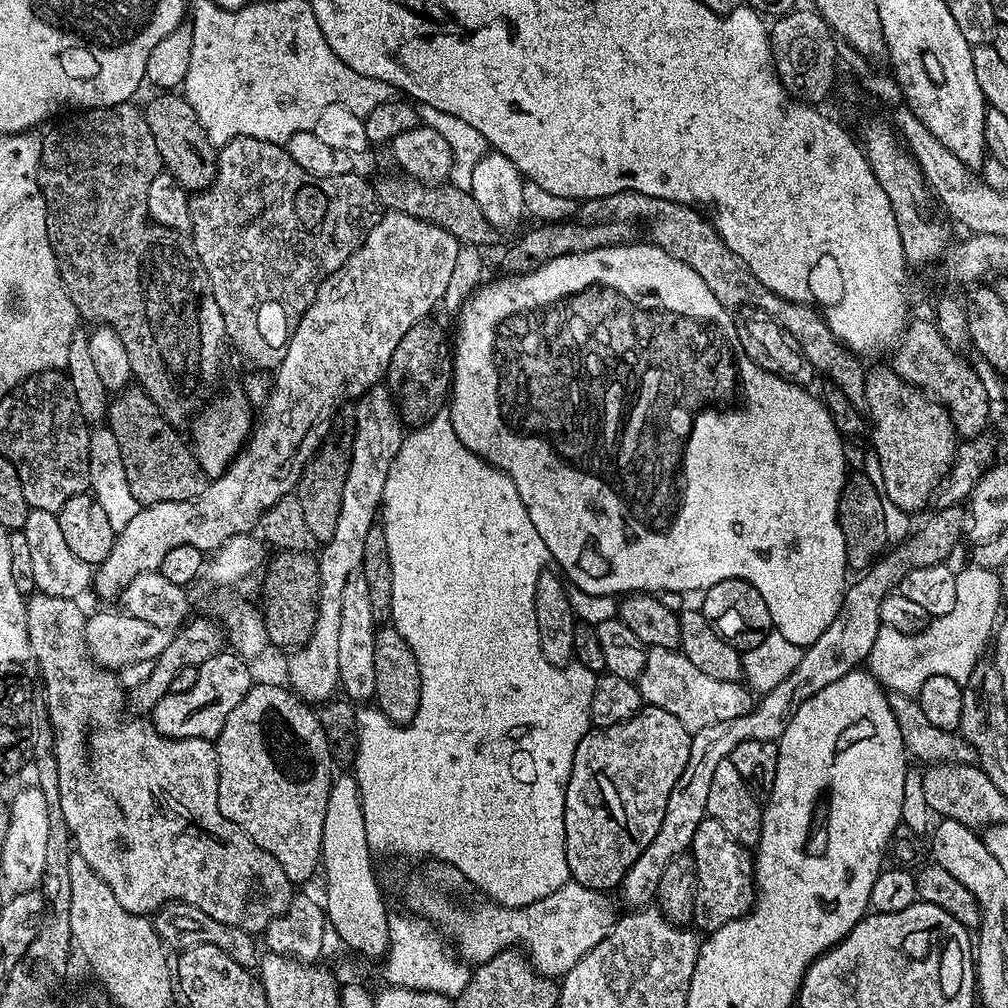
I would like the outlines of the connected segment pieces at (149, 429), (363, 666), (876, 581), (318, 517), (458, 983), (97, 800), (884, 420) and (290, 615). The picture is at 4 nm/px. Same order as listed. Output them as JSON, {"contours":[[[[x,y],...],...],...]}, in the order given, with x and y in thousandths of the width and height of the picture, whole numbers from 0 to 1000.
{"contours":[[[[128,383],[108,396],[105,423],[117,435],[117,446],[121,446],[121,463],[125,466],[125,478],[129,478],[129,490],[140,502],[157,498],[185,498],[204,490],[208,474],[194,457],[194,449],[178,433],[176,426],[157,407],[143,386]]],[[[360,566],[352,567],[339,585],[339,617],[335,621],[335,661],[337,683],[346,695],[365,696],[373,689],[371,685],[371,633],[375,617],[367,601],[367,585],[363,582]]],[[[952,500],[933,504],[927,508],[929,509],[917,517],[910,528],[892,545],[886,543],[880,547],[854,570],[856,572],[853,575],[846,574],[842,578],[837,588],[837,596],[827,613],[827,617],[823,617],[823,621],[819,621],[818,627],[812,632],[812,637],[797,644],[792,661],[788,661],[786,668],[780,673],[776,673],[776,677],[772,677],[772,681],[768,681],[768,685],[757,688],[740,708],[689,726],[685,740],[685,752],[681,756],[681,764],[677,764],[673,776],[669,776],[669,784],[665,784],[665,796],[661,796],[661,808],[657,808],[657,819],[653,819],[653,827],[649,827],[645,839],[641,839],[641,843],[637,843],[637,847],[633,847],[633,855],[629,855],[629,859],[625,859],[625,863],[619,869],[619,876],[613,882],[614,888],[619,888],[620,895],[624,897],[622,899],[624,902],[634,903],[644,900],[651,892],[653,874],[657,872],[661,859],[665,859],[665,855],[669,855],[669,851],[680,848],[686,842],[688,823],[692,823],[692,819],[700,813],[700,792],[704,788],[704,772],[708,768],[708,760],[712,760],[712,756],[723,753],[728,740],[732,740],[732,736],[740,736],[741,734],[773,735],[780,720],[784,720],[784,712],[788,712],[792,700],[796,700],[796,696],[800,696],[800,692],[808,692],[808,688],[812,688],[812,685],[819,685],[819,681],[823,681],[823,677],[831,677],[831,673],[850,666],[860,656],[874,622],[873,601],[882,588],[888,586],[897,572],[907,564],[938,559],[941,555],[940,552],[945,548],[953,532],[957,531],[960,510],[957,503]]],[[[341,403],[329,416],[329,425],[323,431],[320,440],[311,452],[310,457],[302,463],[293,491],[300,498],[300,510],[312,529],[314,538],[325,536],[331,530],[331,522],[337,509],[339,482],[345,469],[345,454],[349,451],[349,439],[353,430],[353,410],[348,404]]],[[[389,907],[385,910],[385,942],[379,952],[381,968],[385,971],[382,973],[391,980],[406,980],[453,989],[464,976],[465,957],[449,947],[441,930],[434,927],[428,917],[418,913],[416,909],[400,908]]],[[[36,587],[27,592],[28,604],[26,605],[26,625],[30,629],[30,641],[32,642],[31,654],[36,655],[40,662],[40,671],[44,674],[44,695],[43,699],[48,708],[50,720],[52,722],[54,746],[58,758],[58,781],[61,800],[58,803],[59,809],[63,809],[63,817],[67,820],[69,828],[75,832],[74,844],[109,879],[109,884],[113,886],[113,891],[117,891],[121,903],[129,903],[129,907],[150,910],[162,897],[170,897],[176,893],[182,897],[192,899],[200,903],[200,907],[208,907],[216,915],[224,915],[224,919],[236,919],[240,923],[251,927],[261,926],[272,911],[276,911],[286,901],[286,896],[292,891],[292,878],[284,871],[284,863],[276,859],[276,855],[252,831],[247,829],[237,821],[232,815],[228,815],[216,804],[216,756],[214,755],[214,739],[209,734],[200,732],[165,732],[157,723],[151,719],[147,712],[130,712],[125,716],[121,715],[117,709],[125,700],[125,687],[121,682],[118,672],[110,665],[100,663],[93,658],[87,650],[87,642],[83,636],[83,617],[85,607],[78,603],[75,595],[65,593],[54,593],[44,587]]],[[[882,362],[879,363],[869,363],[866,366],[863,365],[858,370],[857,382],[859,383],[859,395],[858,395],[858,406],[859,411],[863,420],[863,429],[865,425],[865,440],[867,446],[871,452],[871,462],[873,464],[873,472],[871,471],[871,476],[873,479],[873,484],[878,494],[889,504],[897,508],[911,508],[913,507],[921,498],[924,499],[926,492],[930,489],[932,482],[935,480],[936,476],[939,473],[941,464],[944,463],[945,456],[947,454],[950,434],[948,432],[948,426],[945,423],[944,412],[940,409],[936,401],[928,396],[925,396],[920,390],[913,388],[911,385],[904,381],[896,380],[894,374],[889,370],[886,364]]],[[[275,547],[274,553],[265,557],[261,564],[262,571],[262,599],[260,608],[263,615],[264,629],[271,640],[285,645],[293,645],[304,638],[313,620],[315,613],[315,597],[317,596],[317,558],[308,548],[280,548]]]]}

